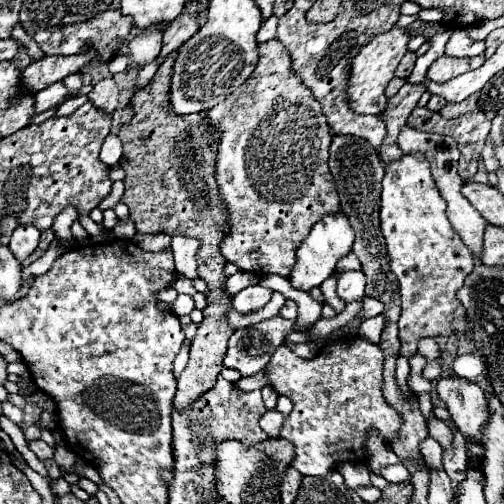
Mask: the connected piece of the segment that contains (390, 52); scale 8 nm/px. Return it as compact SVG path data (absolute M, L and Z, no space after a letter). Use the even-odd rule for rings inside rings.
M392 27L386 33L376 35L370 43L366 43L364 49L354 57L352 61L352 75L350 75L350 85L348 85L348 97L350 105L356 113L372 113L372 115L382 115L388 105L388 97L384 95L384 89L392 75L388 73L390 69L396 69L404 53L408 51L408 41L410 41L410 31L406 27Z

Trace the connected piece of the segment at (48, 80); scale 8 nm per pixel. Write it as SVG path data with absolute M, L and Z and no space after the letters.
M82 51L76 55L44 55L38 61L32 61L24 71L22 71L22 79L24 79L24 87L28 87L28 91L36 93L56 81L62 81L64 77L82 71L96 55L92 51Z

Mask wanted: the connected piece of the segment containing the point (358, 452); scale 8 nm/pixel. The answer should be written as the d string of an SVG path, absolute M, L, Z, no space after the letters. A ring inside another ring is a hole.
M356 337L350 343L342 343L342 339L326 343L324 349L312 359L294 355L286 345L276 347L264 367L264 375L270 385L280 395L290 397L294 405L280 429L280 439L294 445L290 467L294 467L300 475L324 477L340 463L362 461L364 439L370 431L378 431L386 443L396 441L400 431L400 415L384 399L382 363L384 353L380 345L362 337Z

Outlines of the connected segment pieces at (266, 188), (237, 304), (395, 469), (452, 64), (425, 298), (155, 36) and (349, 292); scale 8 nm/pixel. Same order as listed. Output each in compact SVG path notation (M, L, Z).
M278 41L258 43L260 61L254 73L232 95L208 111L210 131L218 139L214 177L228 215L228 231L220 243L226 261L258 277L276 273L288 277L296 265L296 249L308 237L312 225L328 211L338 211L338 193L328 169L330 127L312 91L294 75L290 55Z
M250 285L232 297L232 307L242 315L256 313L270 301L270 295L272 295L270 289L264 289L260 285Z
M390 465L390 467L384 467L382 469L382 477L388 481L388 483L406 483L410 481L410 473L404 465Z
M442 55L440 59L436 59L430 65L426 77L430 81L436 81L436 83L446 83L448 79L454 79L466 71L478 69L484 61L486 61L484 55L480 55L480 57L448 57L448 55Z
M406 153L386 163L380 197L380 227L388 245L390 269L398 277L402 291L402 315L398 319L400 353L404 357L414 355L422 337L466 331L466 315L456 299L456 291L468 271L472 271L474 257L452 231L446 219L446 203L440 191L436 191L430 163L422 153Z
M164 23L152 25L152 27L142 29L140 35L136 35L134 39L130 39L128 53L130 53L130 59L136 67L144 67L158 57L166 29L168 29L168 25L164 25Z
M342 271L342 273L336 273L336 279L338 279L338 295L350 303L354 299L360 299L364 295L364 287L366 287L366 277L362 271Z

